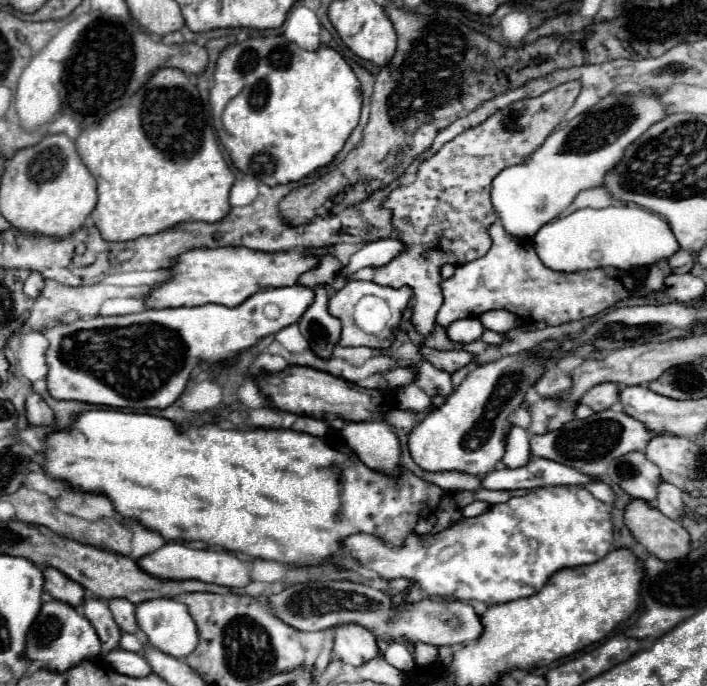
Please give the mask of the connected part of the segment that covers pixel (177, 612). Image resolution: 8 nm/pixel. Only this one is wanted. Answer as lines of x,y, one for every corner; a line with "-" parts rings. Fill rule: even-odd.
175,598
147,600
137,606
135,614
137,614
139,628
149,636
149,642
161,652
175,656
175,658
185,658
197,648
197,642
199,642
197,626
189,614
189,608
181,600
175,600

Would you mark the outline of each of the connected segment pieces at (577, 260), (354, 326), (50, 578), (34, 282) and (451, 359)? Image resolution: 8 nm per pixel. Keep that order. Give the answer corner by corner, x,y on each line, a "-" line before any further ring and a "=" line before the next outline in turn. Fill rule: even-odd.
609,206
609,208
581,208
573,214
547,222
533,238
541,262
559,272
579,272
613,266
619,270
643,268
669,258
679,250
679,244
669,224
641,206
=
347,280
331,298
329,298
329,312
337,316
343,324
341,332
341,346
367,346
367,348
389,348
395,340
393,332
395,326
399,328
403,310
407,308
413,292
409,286
403,288
389,288
377,286
375,282
365,280
=
43,566
41,570
43,570
43,578
45,578
43,590
49,592
55,600
67,602
71,606
79,606
83,602
85,590
79,582
73,582
71,578
67,578
57,568
51,568
51,566
=
31,272
29,278
25,280
25,296
37,298
41,294
43,284
45,284
45,278
41,274
37,274
37,272
=
427,346
419,348
423,358
427,362
431,362
433,366
437,366
437,370
445,370
447,374
453,374
465,366
475,366
477,356
465,350
453,350
453,352
441,352
441,350
433,350

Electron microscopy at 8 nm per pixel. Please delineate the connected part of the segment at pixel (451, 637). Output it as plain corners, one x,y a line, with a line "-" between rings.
307,582
293,584
283,588
283,592
267,598
273,614
281,618
287,626
293,626
301,632
315,632
333,628
339,624
361,624
375,636
383,640
399,642
425,642
433,646
451,646
467,644
481,636
481,620
475,614
469,602
451,600
451,598
425,598
413,606
395,606
389,608
389,594
375,590
371,586
353,584
353,582

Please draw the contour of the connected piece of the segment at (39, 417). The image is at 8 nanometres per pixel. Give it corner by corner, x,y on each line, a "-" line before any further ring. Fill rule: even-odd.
31,392
27,396
25,414
31,424
51,424
53,422
53,410
43,402
43,398
37,392

